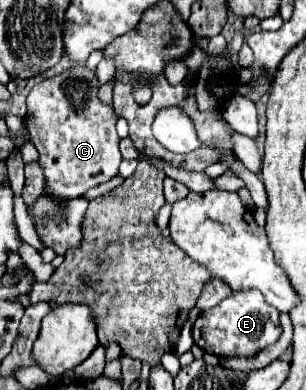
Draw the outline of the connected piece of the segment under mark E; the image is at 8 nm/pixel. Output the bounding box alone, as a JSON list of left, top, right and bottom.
[193,289,281,357]

